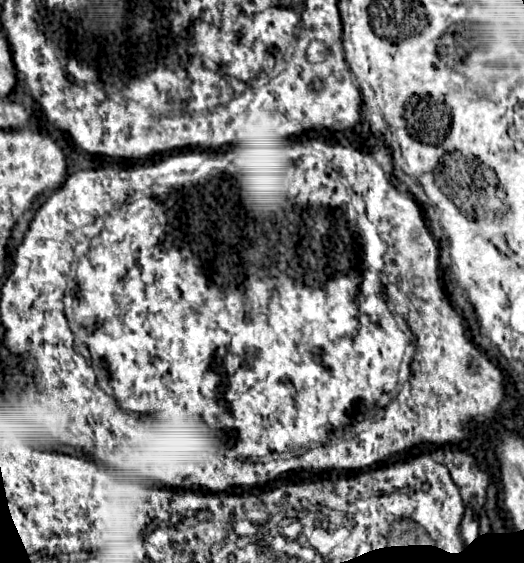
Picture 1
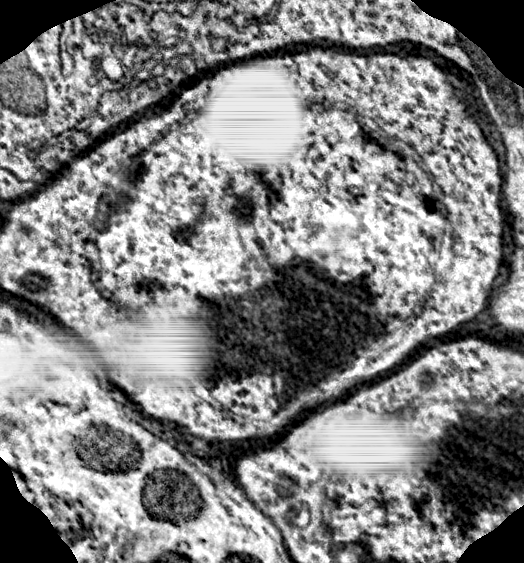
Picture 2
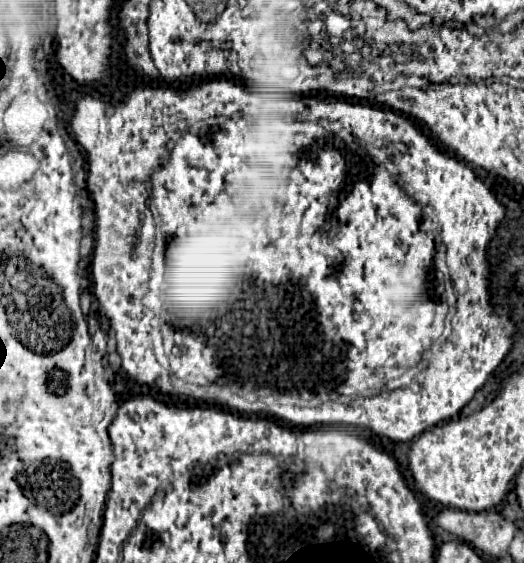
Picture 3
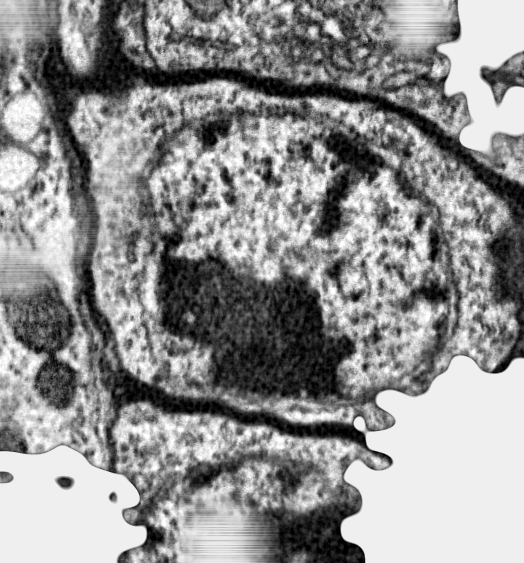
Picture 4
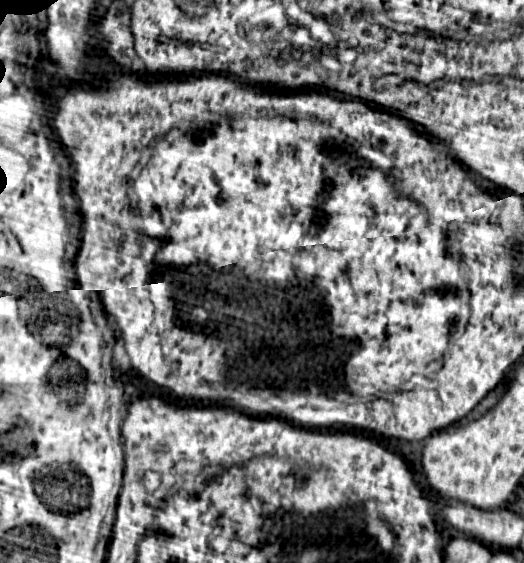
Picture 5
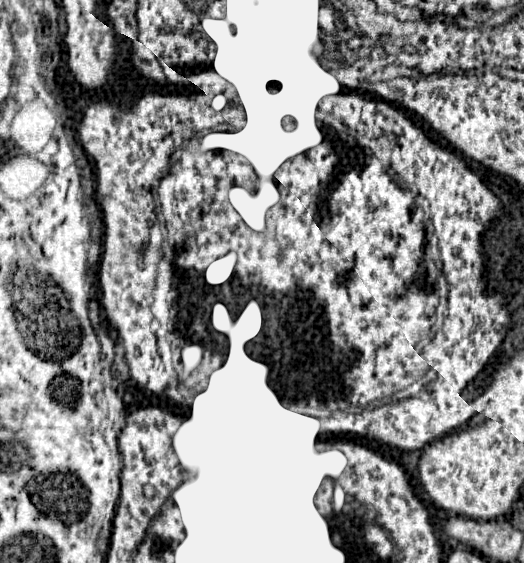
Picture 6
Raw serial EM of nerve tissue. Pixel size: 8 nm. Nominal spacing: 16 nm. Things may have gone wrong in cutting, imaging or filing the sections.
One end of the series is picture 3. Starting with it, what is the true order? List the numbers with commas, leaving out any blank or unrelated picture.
3, 6, 4, 5, 1, 2

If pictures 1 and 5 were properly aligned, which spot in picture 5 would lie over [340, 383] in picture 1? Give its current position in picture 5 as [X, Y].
[208, 163]

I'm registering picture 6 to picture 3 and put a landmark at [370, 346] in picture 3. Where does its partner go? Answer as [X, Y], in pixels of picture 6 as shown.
[379, 355]

